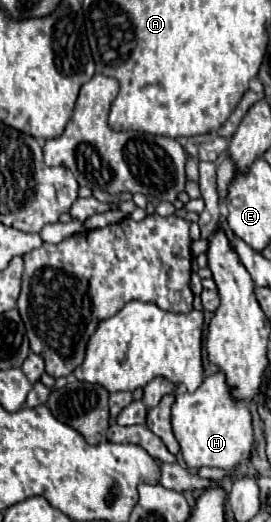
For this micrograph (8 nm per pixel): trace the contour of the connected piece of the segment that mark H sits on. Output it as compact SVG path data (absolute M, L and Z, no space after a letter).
M222 372L206 376L194 392L188 392L182 384L176 386L172 404L172 430L190 468L208 466L232 470L240 464L240 460L248 458L254 448L250 410L244 402L232 398Z

